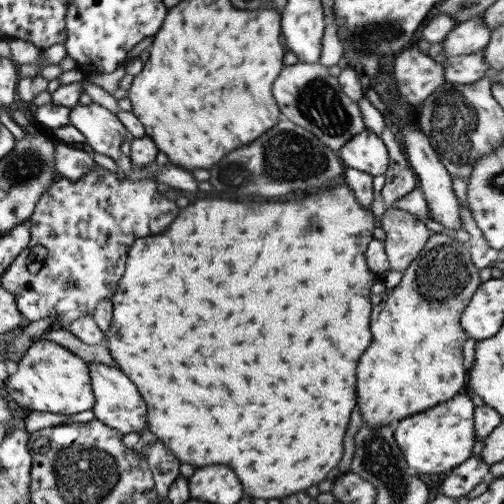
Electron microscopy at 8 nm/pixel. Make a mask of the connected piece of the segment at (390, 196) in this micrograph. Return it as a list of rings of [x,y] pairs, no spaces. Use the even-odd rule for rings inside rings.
[[[387,126],[380,136],[388,151],[388,168],[385,172],[386,181],[381,191],[386,204],[396,206],[397,200],[406,196],[417,187],[417,176],[404,154],[404,146],[398,141]]]

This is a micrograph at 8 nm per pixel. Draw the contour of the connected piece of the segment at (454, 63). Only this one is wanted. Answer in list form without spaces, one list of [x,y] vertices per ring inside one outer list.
[[[483,50],[474,54],[451,56],[440,63],[444,68],[446,84],[466,84],[483,80],[488,74]]]

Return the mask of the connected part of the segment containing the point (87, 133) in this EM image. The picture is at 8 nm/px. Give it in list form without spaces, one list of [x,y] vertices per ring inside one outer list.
[[[94,102],[77,104],[71,108],[69,121],[86,137],[85,142],[94,152],[116,161],[124,156],[120,145],[126,140],[128,130],[111,110]]]

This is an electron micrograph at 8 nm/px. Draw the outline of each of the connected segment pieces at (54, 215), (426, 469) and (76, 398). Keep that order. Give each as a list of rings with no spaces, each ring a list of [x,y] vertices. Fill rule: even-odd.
[[[96,163],[86,174],[83,174],[78,180],[70,180],[69,178],[58,178],[49,189],[40,197],[40,200],[36,203],[35,211],[32,218],[29,219],[30,225],[30,242],[28,246],[12,261],[10,267],[4,272],[1,284],[6,291],[10,292],[10,295],[14,296],[18,311],[22,314],[24,320],[30,322],[36,322],[37,320],[49,319],[52,324],[51,327],[69,326],[72,322],[80,317],[86,317],[86,315],[94,315],[94,309],[98,307],[98,304],[102,299],[112,299],[117,290],[119,281],[125,272],[125,264],[127,261],[127,254],[129,253],[132,243],[145,236],[155,235],[164,232],[168,225],[178,216],[178,205],[176,201],[167,199],[164,193],[161,193],[157,189],[158,182],[152,179],[142,179],[133,181],[130,177],[126,176],[120,178],[118,173],[112,172]],[[34,246],[44,246],[48,250],[48,254],[42,263],[42,267],[39,272],[35,274],[30,273],[28,270],[28,250],[34,248]]]
[[[461,392],[444,403],[395,423],[395,441],[415,473],[440,474],[456,468],[472,456],[476,441],[474,410],[470,393]]]
[[[50,340],[33,342],[18,363],[13,365],[9,378],[1,383],[9,400],[14,400],[24,410],[50,412],[71,416],[93,410],[93,393],[88,363]]]

